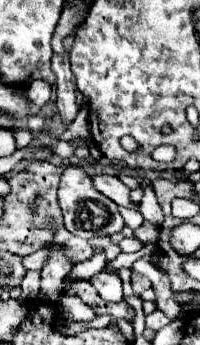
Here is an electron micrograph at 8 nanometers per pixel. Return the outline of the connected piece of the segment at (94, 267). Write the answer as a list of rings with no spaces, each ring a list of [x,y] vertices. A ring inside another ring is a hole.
[[[96,254],[92,260],[86,260],[86,262],[78,262],[72,266],[70,270],[70,276],[72,278],[82,278],[82,280],[88,280],[92,278],[94,274],[98,274],[106,264],[106,256],[104,254]]]

